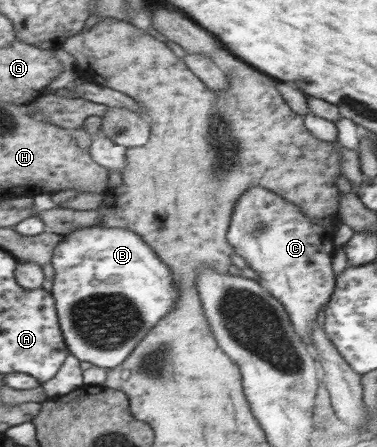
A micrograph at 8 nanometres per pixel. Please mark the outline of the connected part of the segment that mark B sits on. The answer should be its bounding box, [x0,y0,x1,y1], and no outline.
[50,226,177,369]

